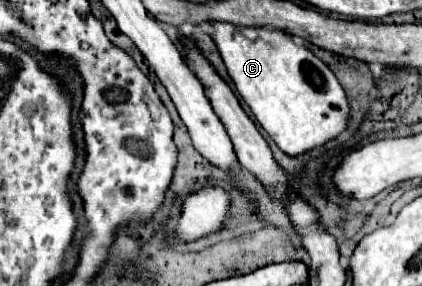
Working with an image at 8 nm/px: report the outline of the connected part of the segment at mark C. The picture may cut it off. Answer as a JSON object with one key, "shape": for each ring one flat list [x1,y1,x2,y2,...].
{"shape":[[222,22,212,26,214,42,242,100,284,154,296,158,328,144,348,128,352,116,346,94,330,68,308,48,294,44,282,30,238,28]]}

